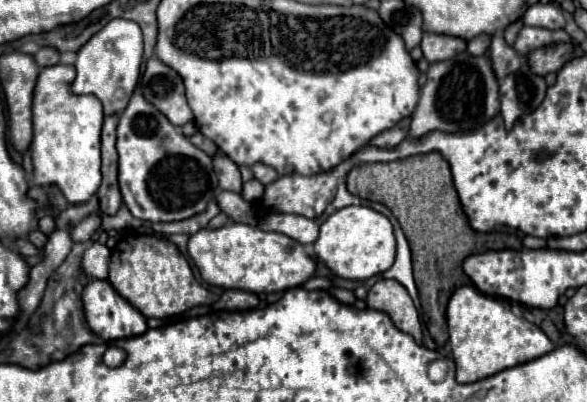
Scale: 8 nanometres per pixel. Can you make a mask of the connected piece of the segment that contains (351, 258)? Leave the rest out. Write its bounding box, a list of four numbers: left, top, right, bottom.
[314,206,396,280]

